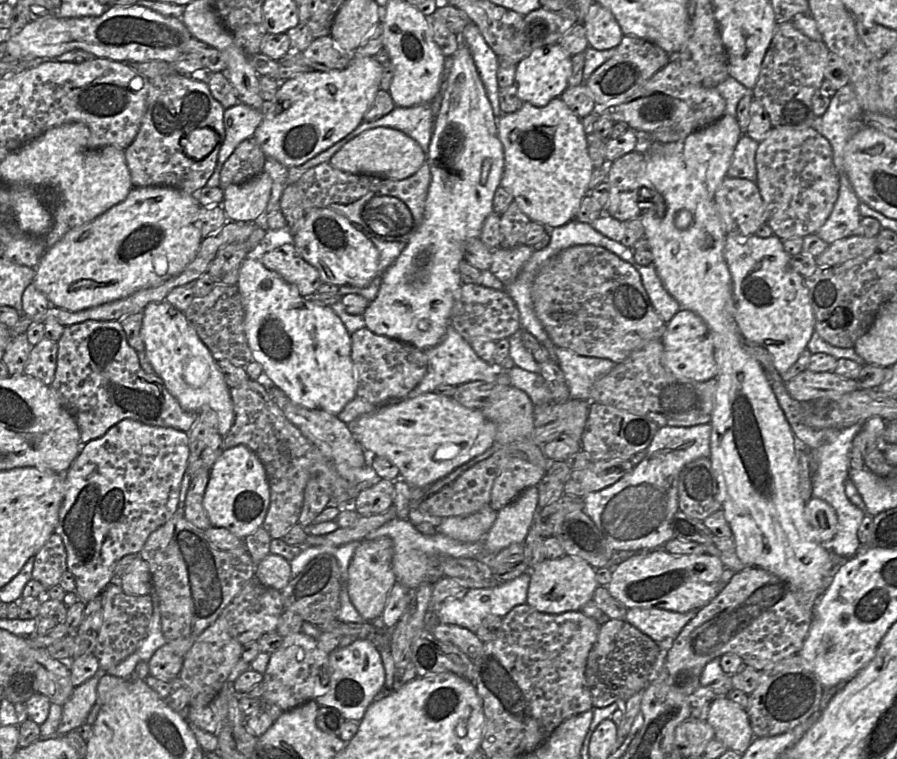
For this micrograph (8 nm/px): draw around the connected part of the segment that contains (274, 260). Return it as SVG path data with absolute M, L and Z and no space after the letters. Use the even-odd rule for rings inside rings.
M291 242L257 255L257 258L267 269L295 286L303 297L317 292L322 284L317 269L303 259Z

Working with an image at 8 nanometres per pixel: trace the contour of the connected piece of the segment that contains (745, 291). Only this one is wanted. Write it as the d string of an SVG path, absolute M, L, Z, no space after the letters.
M775 235L768 238L726 236L724 259L732 279L735 321L745 340L763 347L783 375L799 358L814 333L815 317L804 278L791 266L791 256Z

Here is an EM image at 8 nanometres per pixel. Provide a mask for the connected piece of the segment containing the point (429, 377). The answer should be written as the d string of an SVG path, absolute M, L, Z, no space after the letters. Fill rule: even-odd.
M451 324L448 327L447 332L441 342L438 345L425 350L425 352L428 365L426 375L408 395L398 399L406 400L424 393L433 392L440 385L460 386L476 380L491 381L495 379L495 376L497 375L497 367L495 367L492 363L487 363L480 359L471 348L469 342L459 335Z

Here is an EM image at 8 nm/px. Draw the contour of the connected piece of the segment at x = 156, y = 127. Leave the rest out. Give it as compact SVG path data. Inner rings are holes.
M182 73L163 74L149 80L147 108L140 129L125 149L125 159L133 187L166 186L196 195L213 174L221 143L225 137L223 115L225 108L212 96L208 84ZM210 127L219 135L219 142L213 151L201 160L190 158L181 145L181 139L195 128Z

